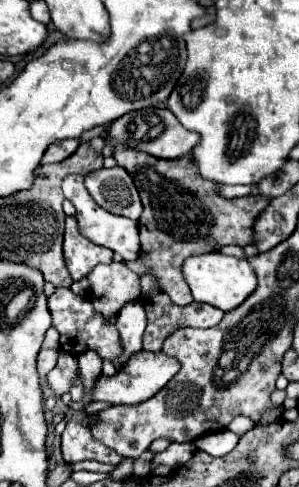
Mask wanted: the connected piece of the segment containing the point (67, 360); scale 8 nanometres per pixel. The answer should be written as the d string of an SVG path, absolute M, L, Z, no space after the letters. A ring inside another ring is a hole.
M60 350L58 364L48 372L48 384L56 396L66 394L72 388L72 382L78 376L78 360L72 354Z

